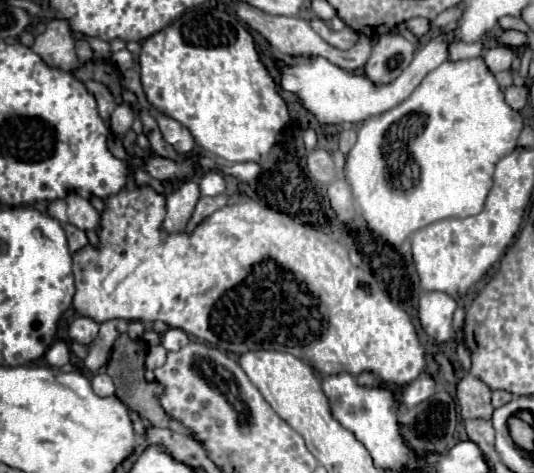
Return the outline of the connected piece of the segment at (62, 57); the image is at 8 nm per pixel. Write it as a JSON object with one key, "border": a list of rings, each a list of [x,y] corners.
{"border":[[[52,18],[46,22],[46,32],[40,34],[32,46],[38,56],[50,66],[72,70],[76,66],[76,52],[74,52],[74,38],[68,20]]]}

